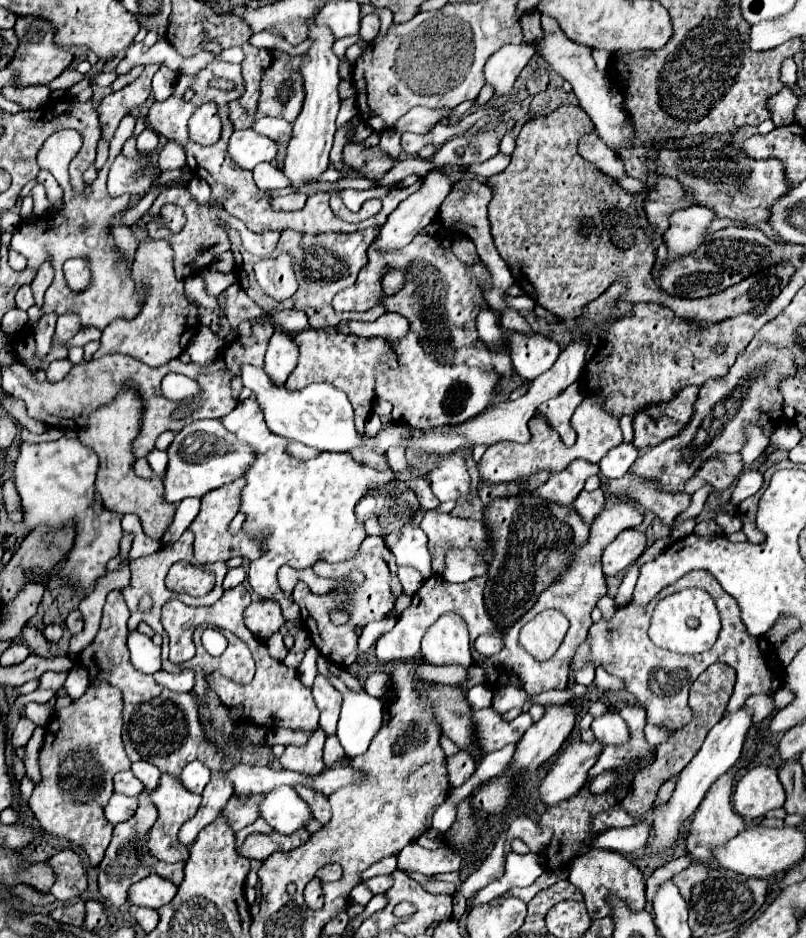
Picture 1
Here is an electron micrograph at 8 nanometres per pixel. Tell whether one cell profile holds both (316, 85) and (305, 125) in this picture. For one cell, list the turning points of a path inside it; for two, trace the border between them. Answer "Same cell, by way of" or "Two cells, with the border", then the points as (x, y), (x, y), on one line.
Same cell, by way of (312, 105)

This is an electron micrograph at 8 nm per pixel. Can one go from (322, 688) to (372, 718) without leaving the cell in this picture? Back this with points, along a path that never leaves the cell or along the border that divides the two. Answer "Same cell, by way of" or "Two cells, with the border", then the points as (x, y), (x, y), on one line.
Two cells, with the border (320, 672), (329, 679), (329, 681), (336, 687), (336, 690), (340, 692), (342, 698), (344, 698), (340, 719), (338, 720), (338, 729), (336, 735)

